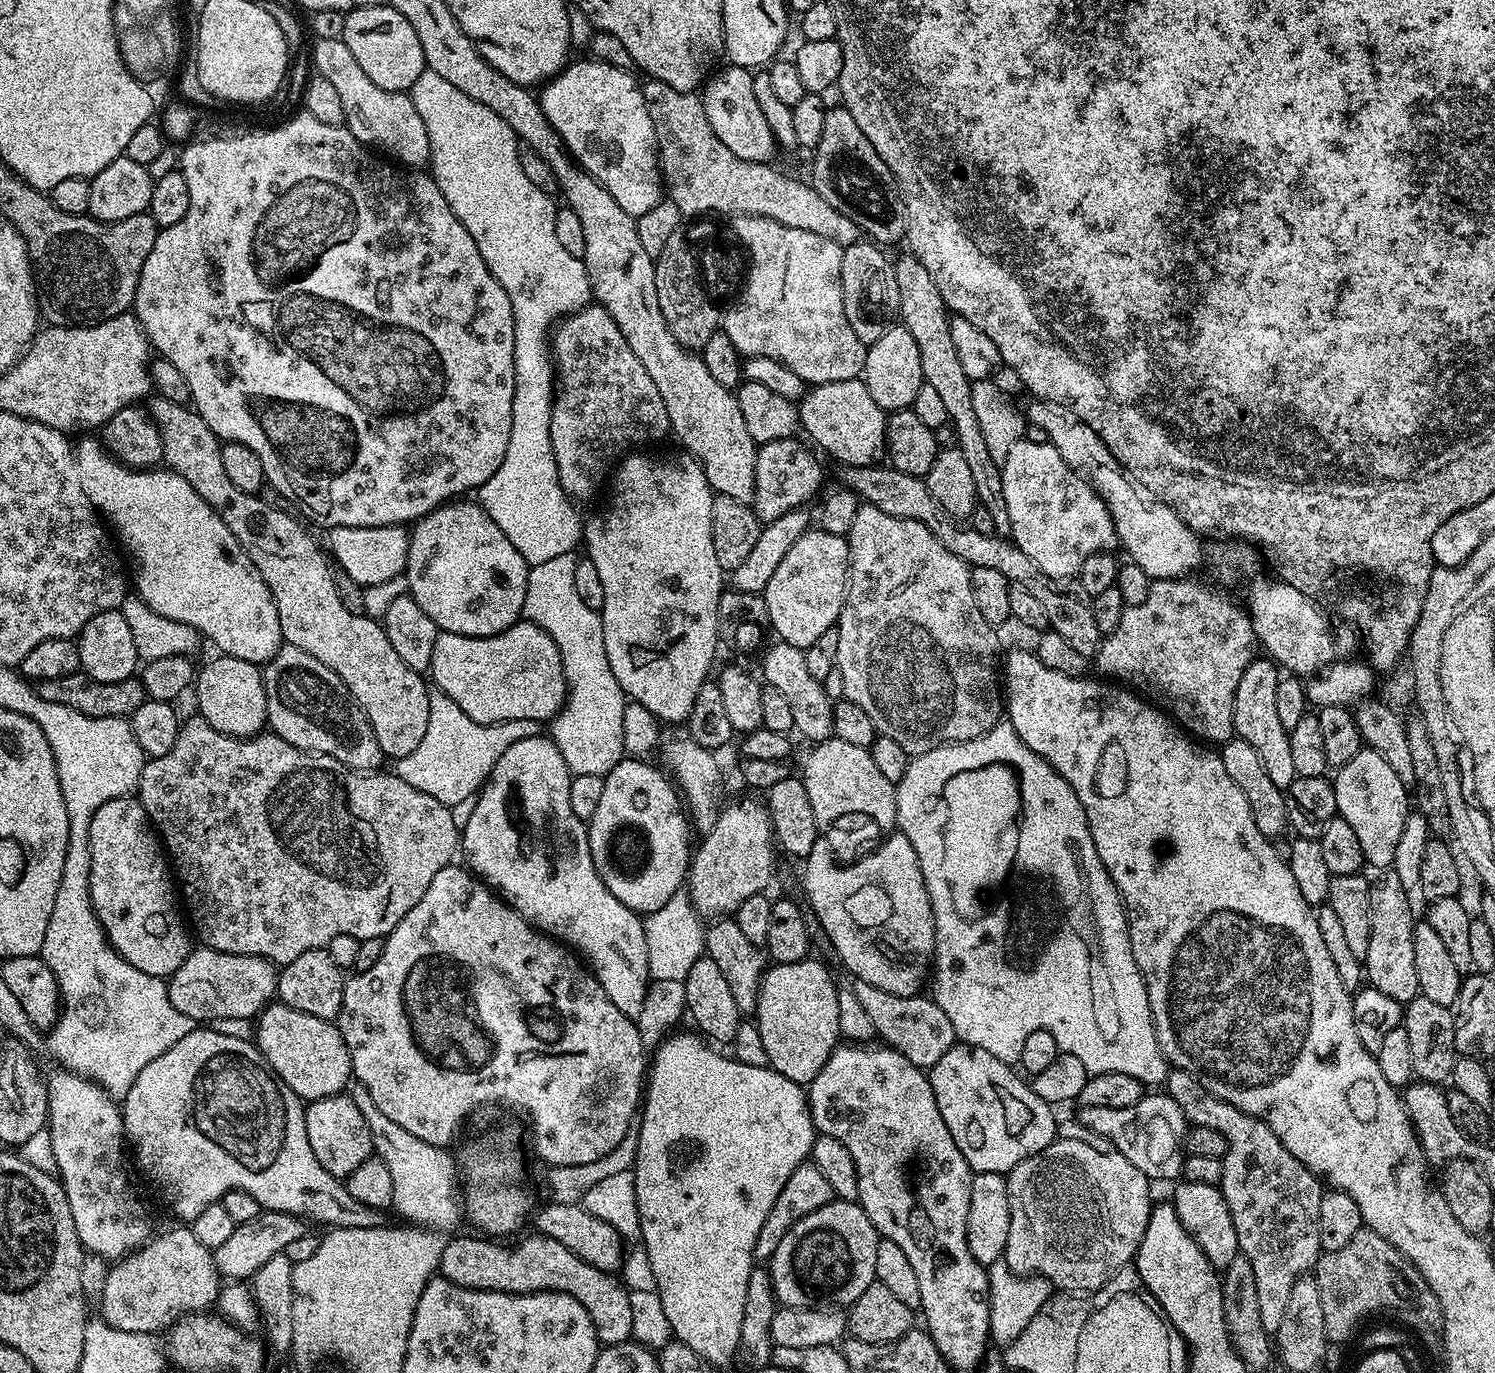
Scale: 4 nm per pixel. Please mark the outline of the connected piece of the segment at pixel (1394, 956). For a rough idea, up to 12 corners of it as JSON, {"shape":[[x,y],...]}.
{"shape":[[1370,880],[1371,987],[1407,1006],[1420,995],[1410,894]]}

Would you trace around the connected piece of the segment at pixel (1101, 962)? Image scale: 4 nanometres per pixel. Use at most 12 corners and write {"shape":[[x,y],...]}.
{"shape":[[1014,726],[895,785],[930,995],[1163,1085],[1078,794]]}

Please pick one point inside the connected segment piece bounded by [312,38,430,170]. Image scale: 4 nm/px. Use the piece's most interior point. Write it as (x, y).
(379, 118)

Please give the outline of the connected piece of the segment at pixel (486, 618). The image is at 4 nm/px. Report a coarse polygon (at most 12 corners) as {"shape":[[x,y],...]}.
{"shape":[[479,503],[411,525],[408,591],[440,632],[521,619],[529,565]]}

